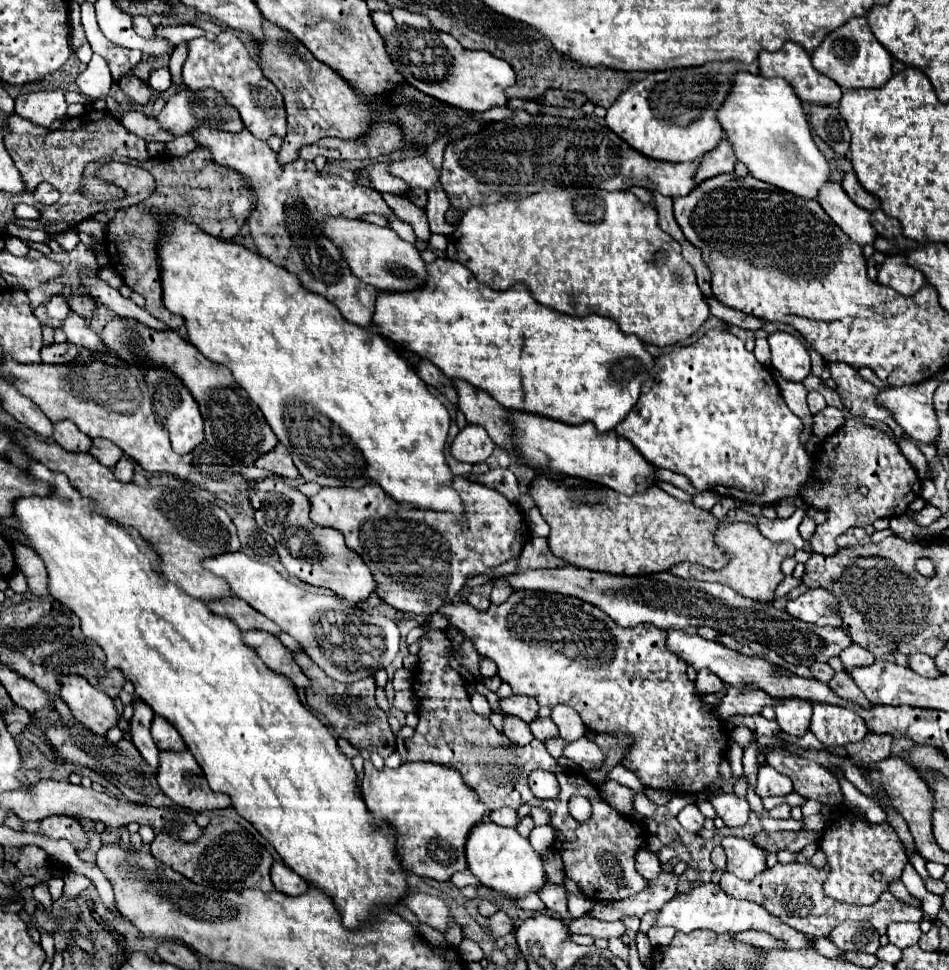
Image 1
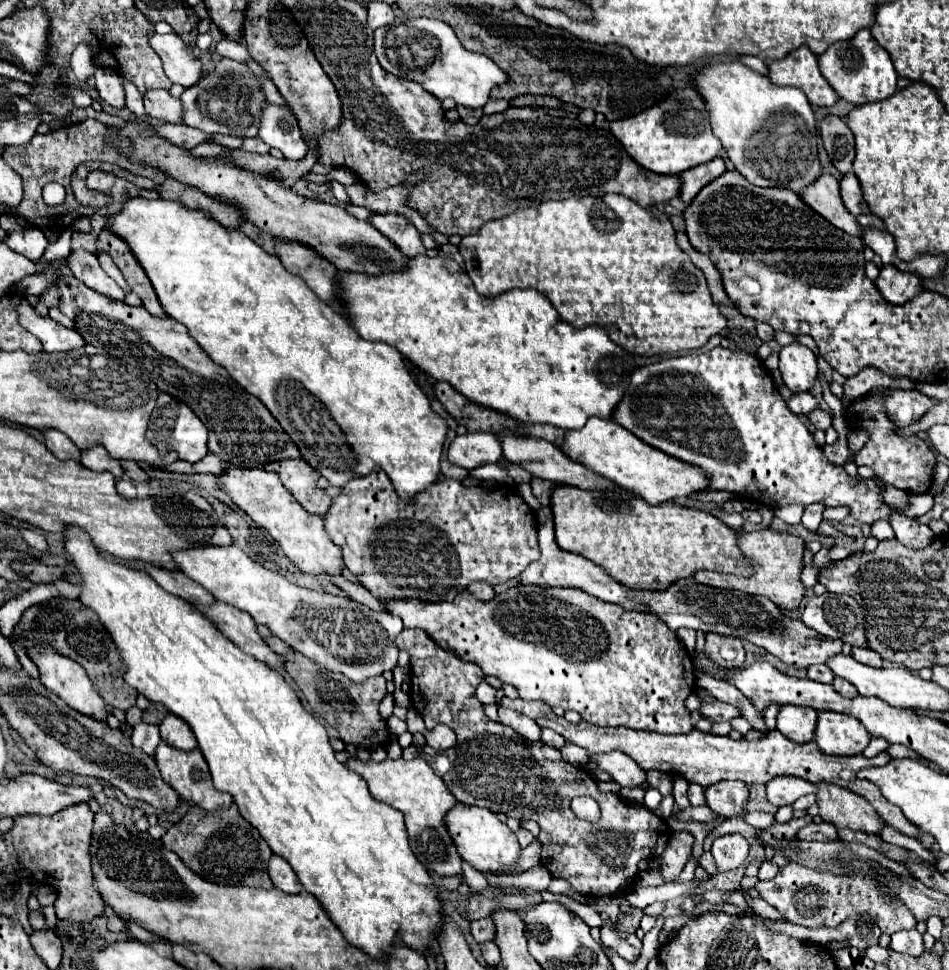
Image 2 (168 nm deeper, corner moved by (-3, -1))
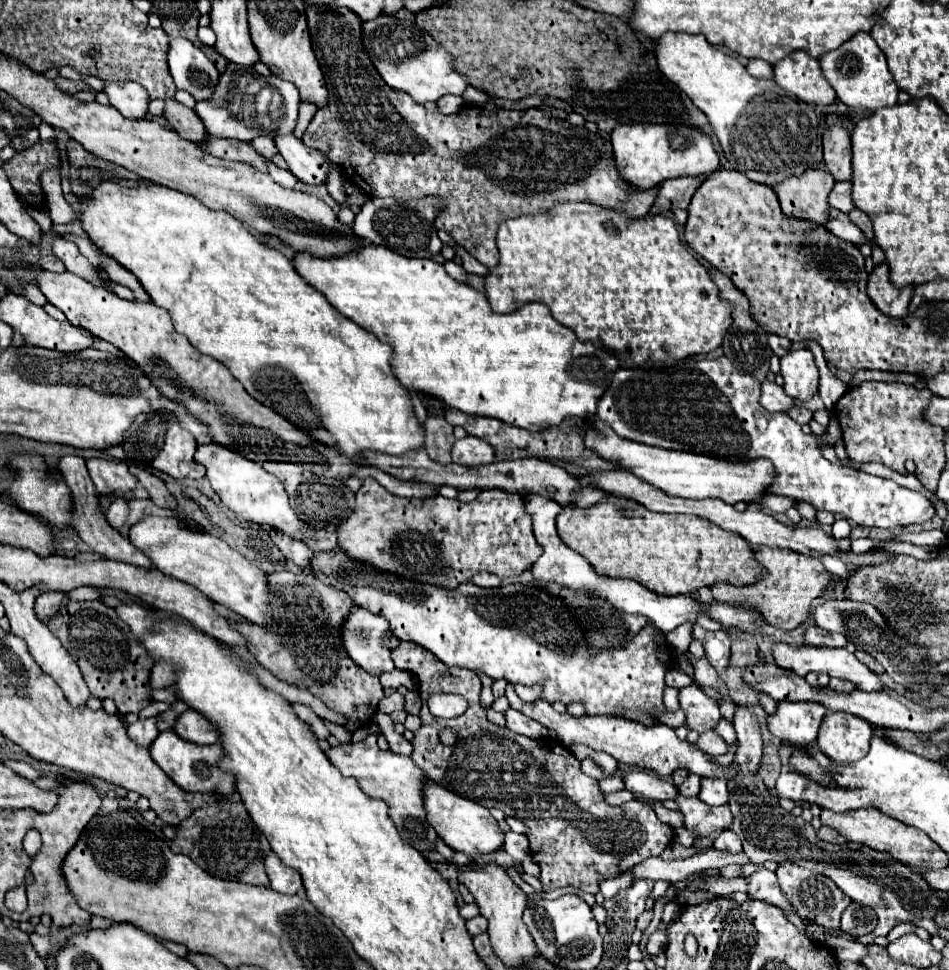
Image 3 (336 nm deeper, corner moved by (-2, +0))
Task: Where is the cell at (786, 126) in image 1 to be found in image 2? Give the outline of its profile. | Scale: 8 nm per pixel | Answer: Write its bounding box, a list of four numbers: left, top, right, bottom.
[695,60,821,192]

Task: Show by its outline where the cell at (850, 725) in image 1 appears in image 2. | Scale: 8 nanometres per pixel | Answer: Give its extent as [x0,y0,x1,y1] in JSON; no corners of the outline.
[815,712,871,756]

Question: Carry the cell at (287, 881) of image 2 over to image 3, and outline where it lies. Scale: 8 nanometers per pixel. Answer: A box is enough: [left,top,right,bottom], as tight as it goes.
[266,853,302,895]

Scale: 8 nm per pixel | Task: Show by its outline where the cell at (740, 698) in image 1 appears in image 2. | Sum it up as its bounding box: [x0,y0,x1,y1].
[699,702,739,722]

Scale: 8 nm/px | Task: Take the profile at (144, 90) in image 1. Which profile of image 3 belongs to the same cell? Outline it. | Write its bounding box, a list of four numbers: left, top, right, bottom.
[166,99,210,145]

